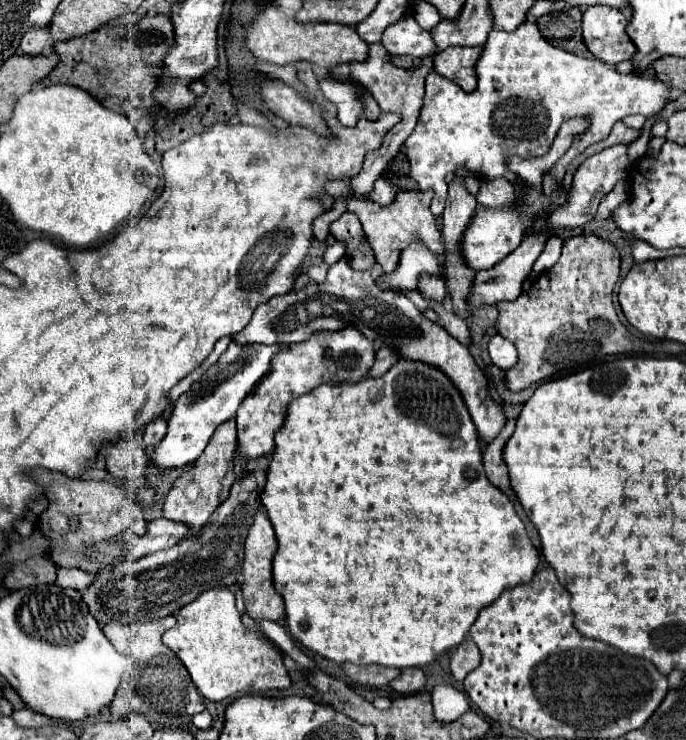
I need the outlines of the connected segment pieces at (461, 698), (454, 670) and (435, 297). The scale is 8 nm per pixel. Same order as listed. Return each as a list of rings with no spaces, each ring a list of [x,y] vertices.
[[[436,685],[432,689],[432,707],[434,717],[440,723],[450,723],[470,709],[466,695],[452,685]]]
[[[466,637],[466,641],[462,641],[450,657],[450,673],[456,681],[464,681],[464,677],[478,665],[480,665],[478,647],[470,637]]]
[[[428,275],[428,277],[420,277],[420,293],[428,299],[428,301],[436,301],[436,303],[444,303],[446,297],[446,283],[444,277],[440,275]]]

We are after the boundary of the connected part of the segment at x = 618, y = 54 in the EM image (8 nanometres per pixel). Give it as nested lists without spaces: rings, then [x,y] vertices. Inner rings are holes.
[[[588,7],[582,15],[584,45],[596,59],[608,65],[618,65],[620,61],[632,59],[636,49],[626,33],[626,25],[628,19],[614,7]]]

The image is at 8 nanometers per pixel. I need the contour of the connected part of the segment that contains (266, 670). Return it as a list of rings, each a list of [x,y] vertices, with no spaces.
[[[226,587],[208,589],[196,601],[184,605],[176,615],[176,625],[162,635],[162,641],[180,657],[198,693],[208,701],[218,703],[234,695],[256,695],[290,685],[280,653],[272,643],[242,625],[234,593]]]

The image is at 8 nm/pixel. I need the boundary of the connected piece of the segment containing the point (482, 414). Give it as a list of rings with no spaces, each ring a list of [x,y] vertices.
[[[344,257],[328,269],[328,277],[322,285],[308,285],[300,291],[290,291],[258,305],[248,327],[240,333],[230,335],[230,339],[236,345],[292,345],[306,341],[320,329],[336,331],[344,327],[356,327],[366,339],[374,343],[378,335],[380,345],[394,345],[404,359],[422,361],[442,369],[464,395],[472,421],[484,441],[490,443],[506,425],[502,407],[492,399],[482,399],[478,395],[480,389],[488,389],[488,379],[478,369],[468,347],[454,339],[444,327],[426,319],[406,295],[380,291],[370,273],[354,271]]]

